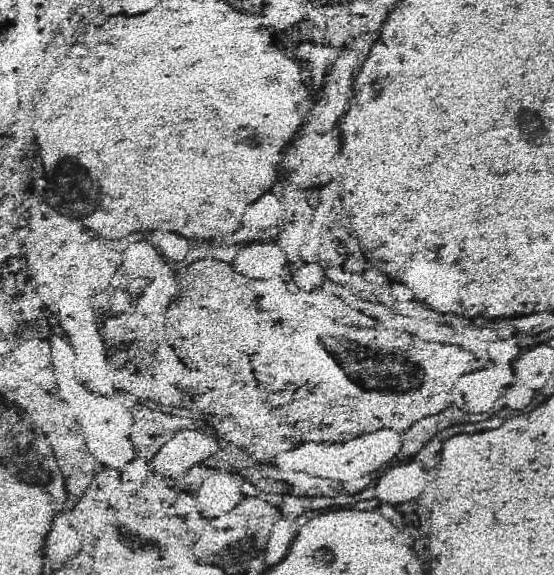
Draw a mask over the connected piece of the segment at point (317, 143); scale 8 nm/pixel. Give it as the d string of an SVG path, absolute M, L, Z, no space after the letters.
M304 134L286 152L288 178L298 188L318 188L334 178L334 140L326 134Z

